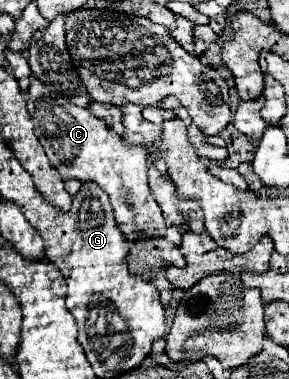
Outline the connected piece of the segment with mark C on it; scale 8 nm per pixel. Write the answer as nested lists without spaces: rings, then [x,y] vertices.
[[[30,76],[26,96],[34,132],[44,146],[48,160],[60,170],[62,178],[78,178],[82,182],[94,180],[110,196],[116,224],[128,240],[134,240],[138,234],[164,236],[166,220],[148,186],[146,148],[140,144],[126,144],[126,140],[102,118],[96,118],[88,108],[80,108],[64,96],[50,94],[50,90],[34,76]]]

